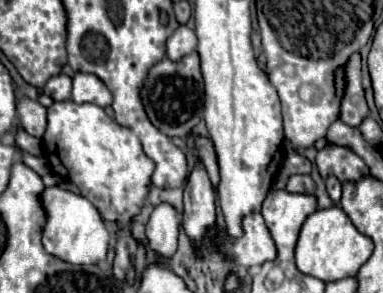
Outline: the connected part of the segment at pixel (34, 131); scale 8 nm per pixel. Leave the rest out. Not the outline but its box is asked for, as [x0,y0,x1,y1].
[17,92,47,138]

